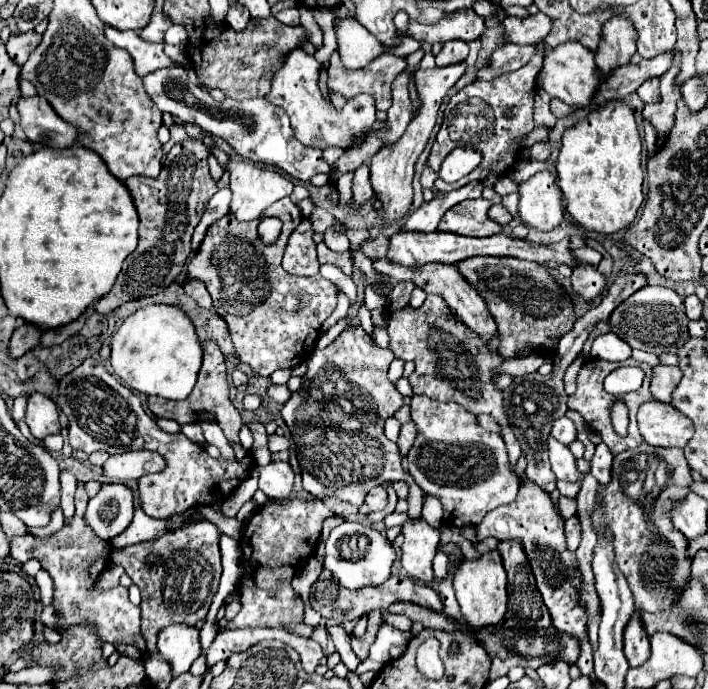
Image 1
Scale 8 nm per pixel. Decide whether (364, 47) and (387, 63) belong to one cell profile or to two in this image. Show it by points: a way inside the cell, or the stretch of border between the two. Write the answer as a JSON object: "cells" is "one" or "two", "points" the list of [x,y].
{"cells":"two","points":[[337,51],[345,69],[348,70],[363,68],[370,62],[373,62],[374,58],[380,57],[385,53],[400,56]]}

